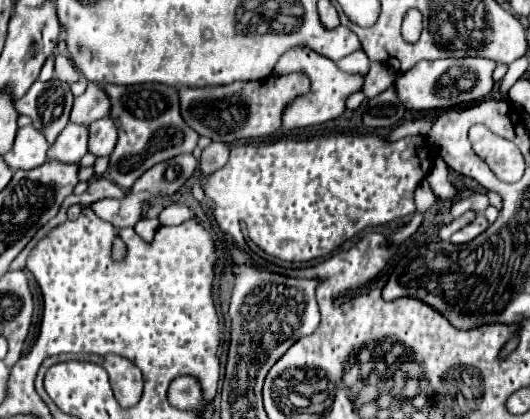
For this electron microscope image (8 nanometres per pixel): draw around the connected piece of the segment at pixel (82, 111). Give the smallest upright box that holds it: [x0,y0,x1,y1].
[71,84,111,124]

